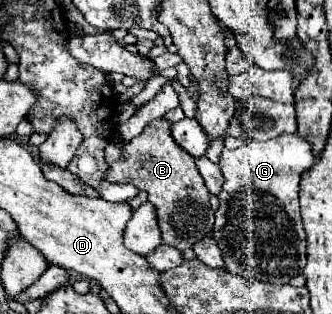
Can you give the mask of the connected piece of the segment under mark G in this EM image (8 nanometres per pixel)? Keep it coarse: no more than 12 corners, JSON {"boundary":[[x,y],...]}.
{"boundary":[[299,132],[223,148],[225,268],[287,284],[305,266]]}

